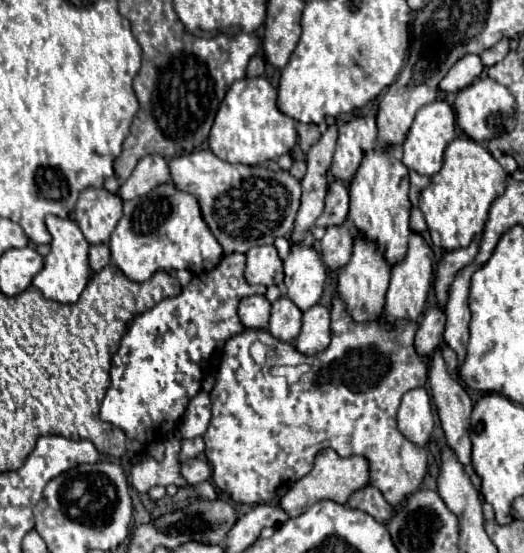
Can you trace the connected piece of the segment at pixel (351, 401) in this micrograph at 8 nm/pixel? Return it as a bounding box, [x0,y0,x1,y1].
[203,293,429,507]

